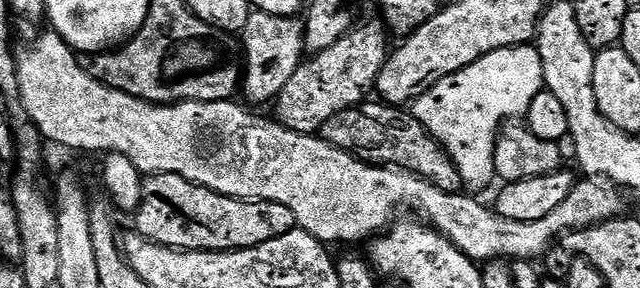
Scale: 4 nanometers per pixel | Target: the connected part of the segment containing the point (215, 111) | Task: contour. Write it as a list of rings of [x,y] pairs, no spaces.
[[[54,31],[46,32],[47,33],[39,36],[36,41],[29,42],[23,51],[21,49],[18,52],[16,61],[18,63],[18,83],[21,104],[27,114],[30,115],[36,127],[42,131],[43,137],[50,144],[53,142],[69,149],[89,151],[91,153],[97,153],[101,149],[107,153],[120,153],[121,155],[126,155],[131,162],[133,162],[133,167],[137,167],[145,175],[172,173],[173,175],[181,175],[193,183],[203,185],[206,189],[212,189],[226,197],[239,197],[243,201],[276,201],[285,207],[289,207],[289,211],[293,211],[295,223],[298,228],[303,229],[309,235],[313,235],[318,241],[324,243],[332,243],[331,241],[363,240],[366,242],[368,239],[382,234],[384,230],[396,220],[397,214],[395,214],[395,212],[397,212],[398,209],[412,209],[412,211],[415,212],[412,214],[426,219],[431,228],[437,230],[442,237],[448,237],[465,256],[470,257],[471,260],[476,263],[486,263],[488,261],[497,261],[500,259],[534,262],[536,260],[535,257],[541,256],[542,253],[549,252],[551,244],[557,241],[557,239],[562,238],[564,233],[573,229],[584,229],[590,225],[600,225],[602,221],[611,221],[614,217],[618,217],[624,212],[624,194],[620,192],[616,186],[610,183],[604,183],[599,179],[579,179],[576,180],[573,191],[569,191],[568,198],[558,205],[555,210],[549,211],[549,215],[544,215],[542,219],[533,219],[533,223],[517,223],[517,219],[505,219],[500,213],[495,212],[494,208],[487,206],[486,209],[481,202],[474,201],[471,197],[466,197],[466,195],[471,196],[466,192],[446,193],[437,187],[433,187],[425,178],[417,176],[416,173],[410,173],[404,169],[396,169],[385,165],[368,165],[366,161],[363,161],[359,157],[355,157],[352,153],[346,153],[337,147],[333,147],[330,143],[324,141],[322,136],[309,133],[298,133],[292,129],[286,129],[270,116],[267,116],[268,118],[258,117],[257,114],[250,113],[250,111],[255,111],[248,108],[246,104],[243,104],[244,106],[238,105],[238,100],[235,99],[229,101],[177,101],[174,105],[155,105],[152,101],[142,101],[133,95],[129,95],[125,91],[117,91],[113,87],[109,87],[105,83],[93,79],[93,77],[89,75],[86,66],[80,61],[78,54],[65,40],[63,40],[62,36]]]

